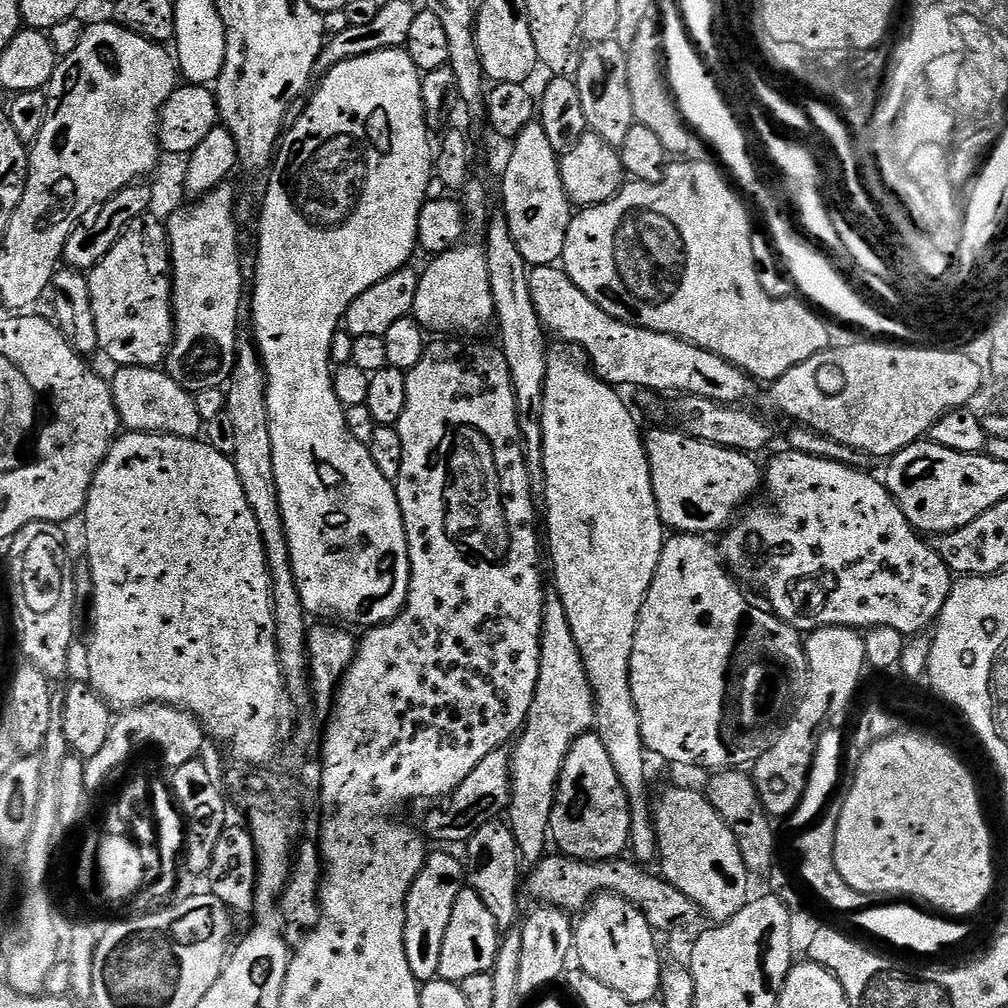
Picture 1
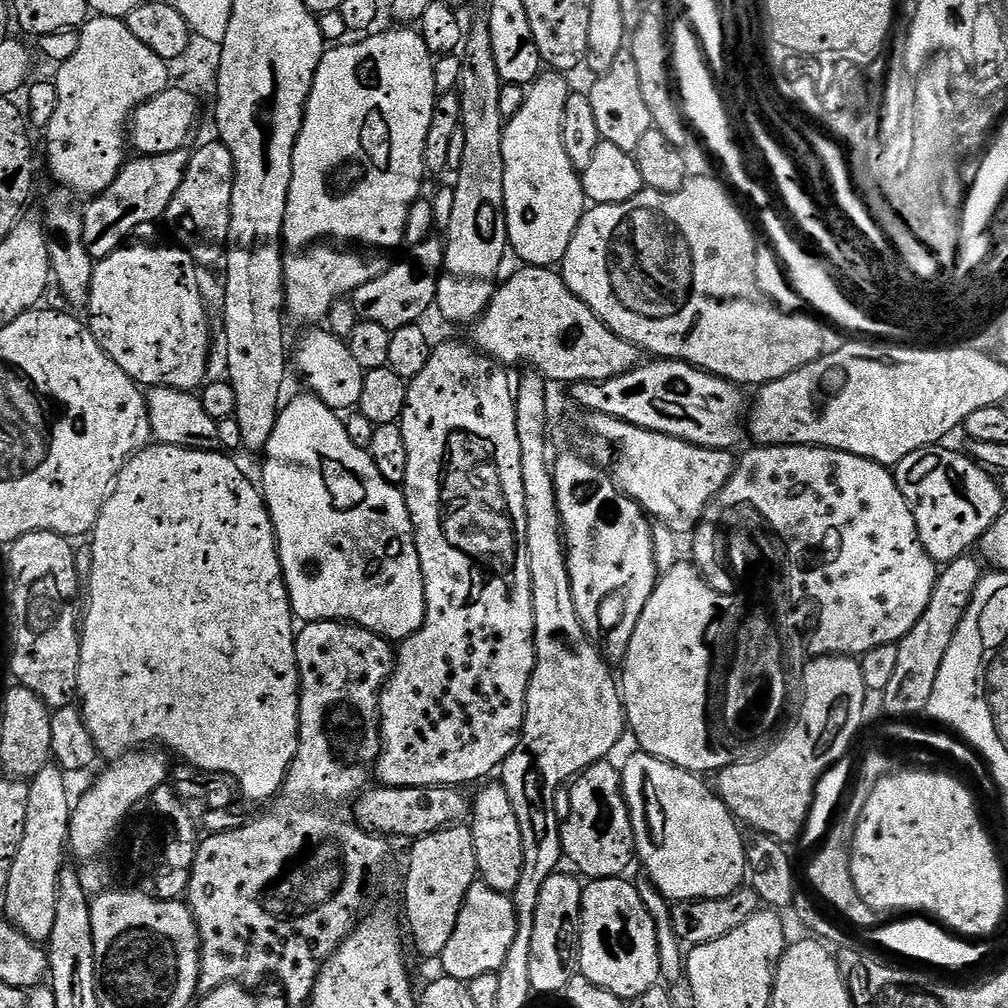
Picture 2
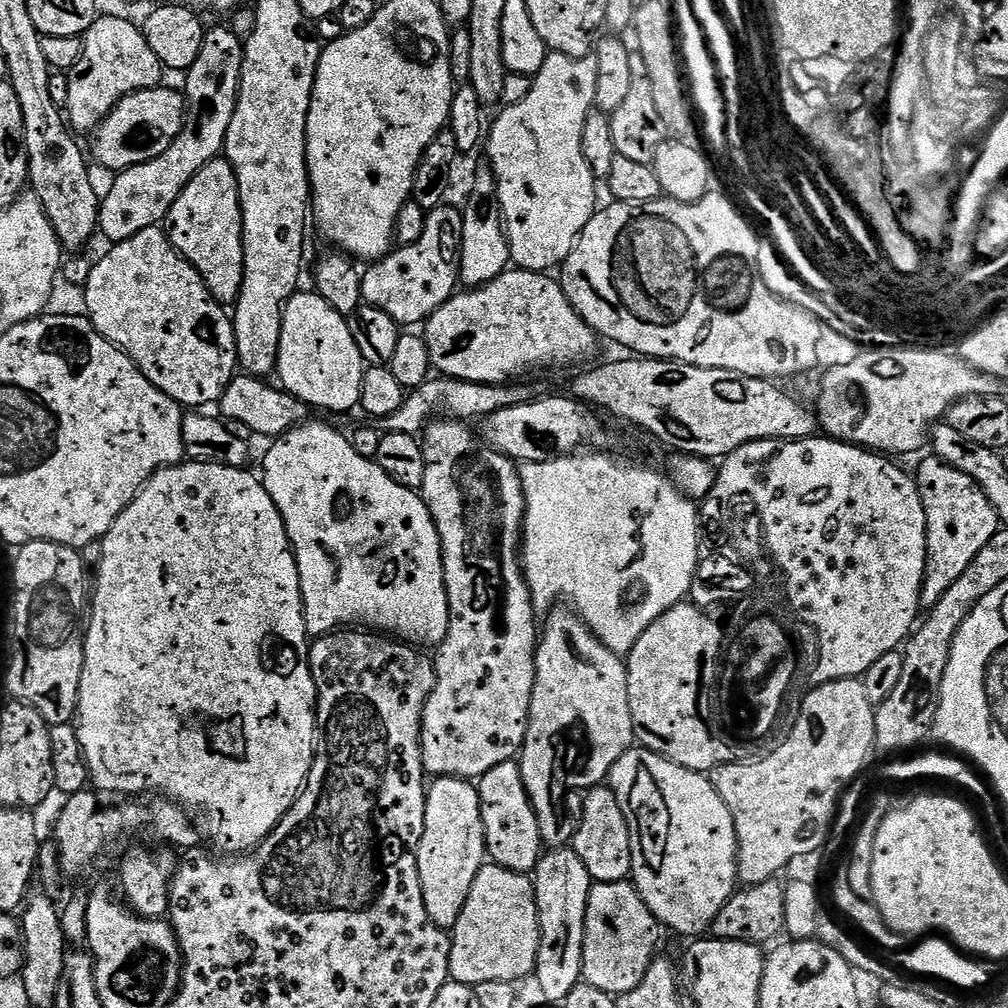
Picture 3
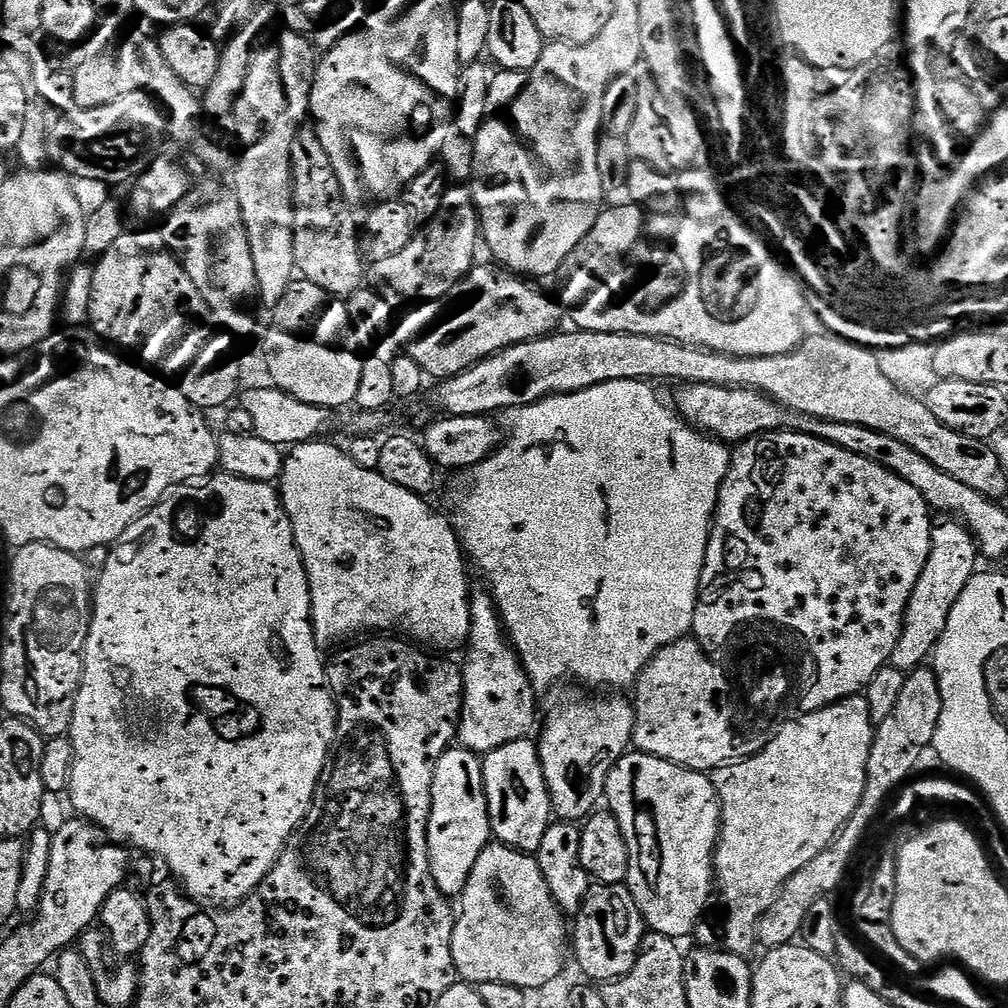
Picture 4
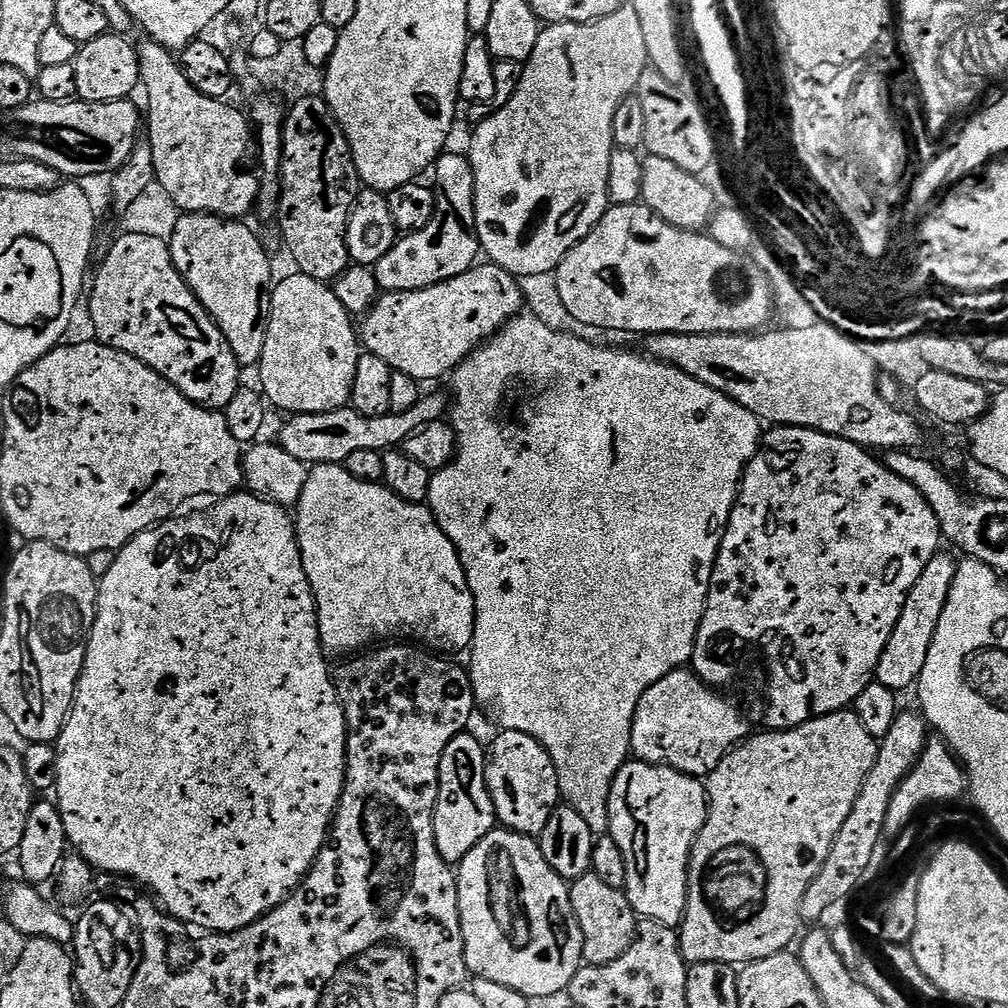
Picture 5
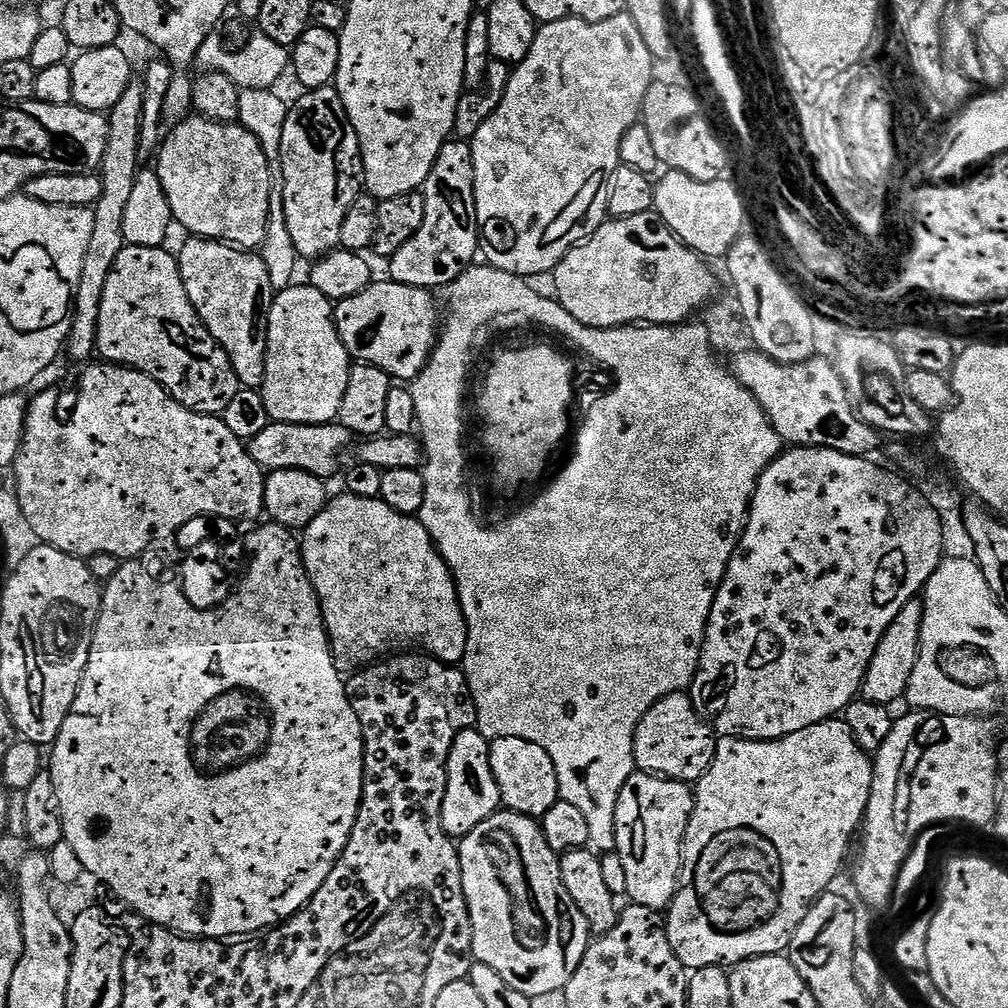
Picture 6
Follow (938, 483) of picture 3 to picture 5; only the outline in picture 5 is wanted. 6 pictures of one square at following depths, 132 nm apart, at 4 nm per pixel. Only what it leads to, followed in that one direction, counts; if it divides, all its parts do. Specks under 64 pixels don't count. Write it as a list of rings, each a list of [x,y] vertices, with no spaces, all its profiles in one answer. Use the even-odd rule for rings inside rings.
[[[941,550],[934,558],[930,558],[930,562],[926,566],[926,570],[922,570],[918,582],[914,582],[914,586],[902,606],[902,614],[898,614],[898,622],[890,634],[890,642],[886,642],[886,650],[882,650],[882,658],[876,667],[875,683],[893,688],[898,694],[903,693],[903,688],[911,689],[919,681],[922,666],[926,666],[926,654],[930,654],[930,642],[934,642],[934,630],[938,630],[938,618],[942,618],[942,610],[946,610],[946,598],[950,594],[950,586],[954,582],[958,563],[957,557],[947,556],[946,552]]]

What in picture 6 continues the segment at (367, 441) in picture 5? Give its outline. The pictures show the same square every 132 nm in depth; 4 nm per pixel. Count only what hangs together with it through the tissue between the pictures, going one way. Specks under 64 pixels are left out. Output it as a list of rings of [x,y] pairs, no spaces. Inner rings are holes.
[[[333,422],[330,424],[268,424],[262,434],[253,440],[247,441],[248,453],[258,462],[261,468],[289,468],[290,470],[306,470],[310,474],[321,478],[329,478],[336,471],[339,473],[340,455],[344,447],[354,440],[353,433],[349,432],[343,424]]]

